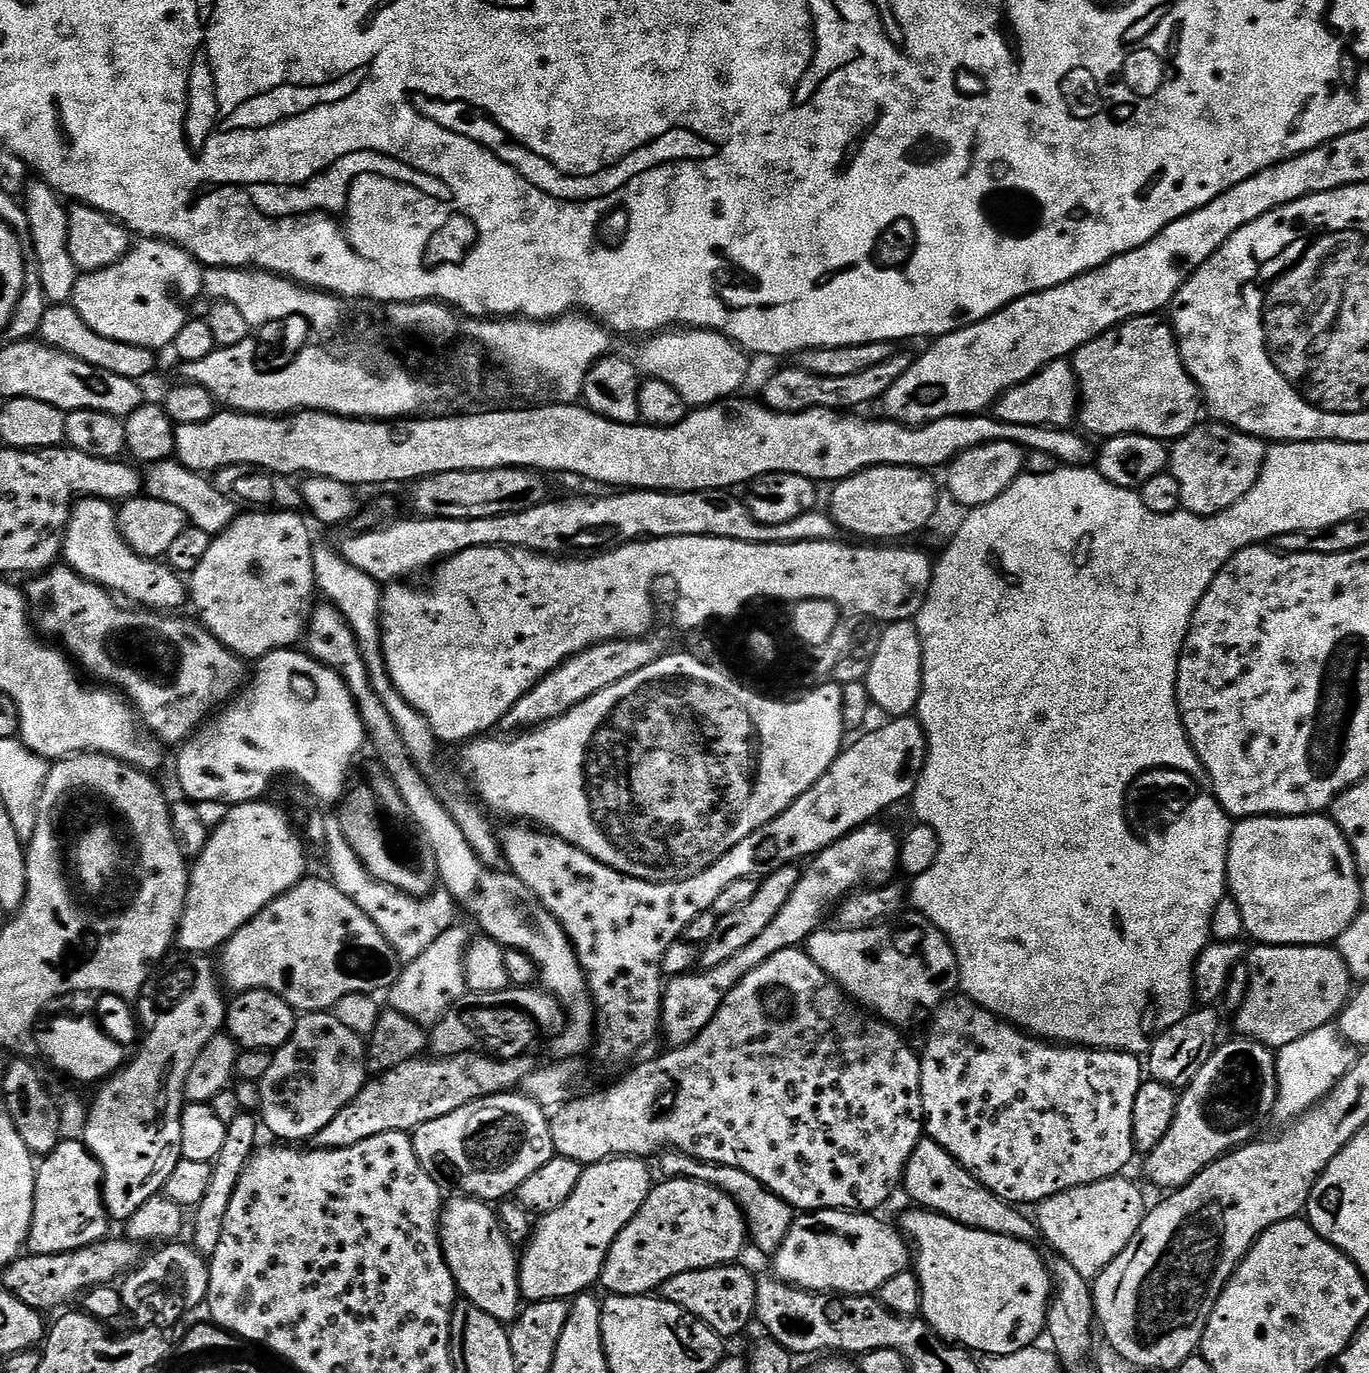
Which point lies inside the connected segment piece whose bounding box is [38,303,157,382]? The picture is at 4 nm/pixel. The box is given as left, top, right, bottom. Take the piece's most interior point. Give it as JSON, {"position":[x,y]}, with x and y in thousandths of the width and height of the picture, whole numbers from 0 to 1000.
{"position":[45,238]}

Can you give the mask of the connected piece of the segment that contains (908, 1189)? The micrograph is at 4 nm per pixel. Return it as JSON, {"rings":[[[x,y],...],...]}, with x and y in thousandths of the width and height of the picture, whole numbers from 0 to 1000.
{"rings":[[[673,829],[668,840],[665,840],[665,846],[660,853],[659,868],[669,876],[667,878],[687,886],[693,886],[695,889],[704,891],[706,894],[740,900],[752,905],[757,902],[757,889],[753,885],[747,886],[745,883],[747,882],[743,878],[730,874],[717,860],[708,855],[687,832],[680,829]]]}

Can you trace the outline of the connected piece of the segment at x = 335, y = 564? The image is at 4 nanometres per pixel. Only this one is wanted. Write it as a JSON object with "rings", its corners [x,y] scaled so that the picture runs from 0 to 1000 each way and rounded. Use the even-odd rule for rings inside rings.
{"rings":[[[232,398],[229,401],[229,415],[231,416],[231,428],[233,433],[239,439],[244,441],[253,450],[253,453],[259,459],[260,465],[263,467],[263,476],[269,486],[272,502],[276,508],[279,508],[279,513],[282,517],[285,517],[285,523],[297,543],[302,556],[311,567],[316,567],[318,562],[318,544],[320,540],[314,526],[311,526],[310,521],[299,514],[297,508],[288,500],[285,494],[283,485],[280,484],[280,474],[278,470],[278,436],[278,426],[273,421],[264,418],[254,408],[248,404],[248,401]]]}

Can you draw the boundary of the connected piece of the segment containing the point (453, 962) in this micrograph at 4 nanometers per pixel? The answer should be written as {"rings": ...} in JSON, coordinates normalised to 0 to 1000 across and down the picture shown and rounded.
{"rings":[[[336,674],[329,675],[310,695],[297,700],[293,704],[292,711],[283,723],[286,736],[297,739],[302,744],[318,747],[332,732],[336,731],[342,719],[340,708],[340,694],[343,688],[342,679]]]}

